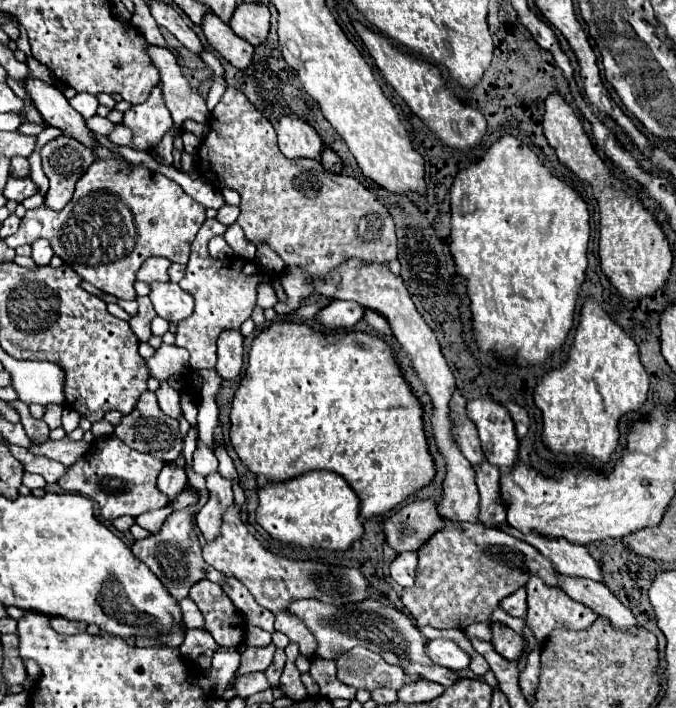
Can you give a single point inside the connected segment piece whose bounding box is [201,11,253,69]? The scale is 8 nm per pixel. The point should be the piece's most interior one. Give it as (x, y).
(237, 51)

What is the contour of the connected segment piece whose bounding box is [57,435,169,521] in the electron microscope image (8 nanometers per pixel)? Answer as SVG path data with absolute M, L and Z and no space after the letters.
M105 435L97 439L97 449L91 449L83 459L67 467L67 473L57 481L63 491L81 493L99 503L101 515L113 521L121 515L139 517L151 509L161 509L169 503L167 495L157 489L157 475L163 463L147 453L139 453L127 447L119 437Z

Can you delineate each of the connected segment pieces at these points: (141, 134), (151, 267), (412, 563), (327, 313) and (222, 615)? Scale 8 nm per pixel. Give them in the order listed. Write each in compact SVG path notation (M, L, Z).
M155 87L147 103L133 105L129 111L125 111L123 123L127 123L127 127L131 127L133 131L135 149L153 151L163 135L173 127L173 119L165 105L161 89Z
M151 257L143 263L143 267L139 269L137 273L137 279L139 281L145 281L145 283L155 283L155 281L169 281L169 275L167 275L167 269L171 267L171 261L169 259L163 259L163 257Z
M399 553L397 559L391 563L391 577L403 585L411 587L417 575L417 553Z
M331 301L317 319L331 331L335 329L351 329L357 321L363 319L363 307L355 301Z
M207 579L195 583L189 595L205 617L205 627L221 647L239 647L245 641L245 619L223 589Z

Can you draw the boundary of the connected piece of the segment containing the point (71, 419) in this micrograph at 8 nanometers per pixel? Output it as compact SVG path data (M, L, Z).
M63 407L63 429L65 433L71 433L79 423L79 413L75 413L71 407Z

